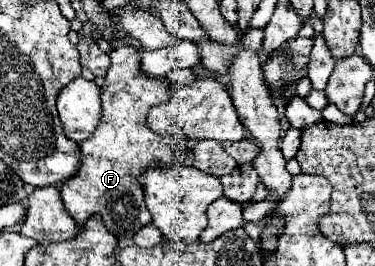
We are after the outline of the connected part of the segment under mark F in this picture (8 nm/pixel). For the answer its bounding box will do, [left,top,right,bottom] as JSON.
[61,46,191,240]

